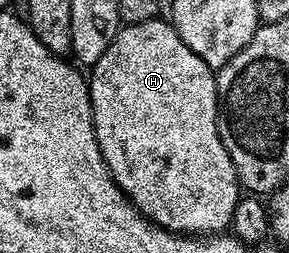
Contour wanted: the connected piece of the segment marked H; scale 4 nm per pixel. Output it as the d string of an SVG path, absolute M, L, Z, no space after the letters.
M156 17L143 21L141 24L122 26L117 36L107 45L107 53L99 57L99 61L92 64L88 72L87 82L89 96L91 97L91 109L93 110L93 124L95 125L95 137L99 141L99 149L103 153L103 161L111 173L111 177L117 182L117 187L133 202L139 214L155 227L162 227L165 231L175 231L179 235L196 235L198 237L212 237L224 232L232 224L235 205L239 198L239 184L237 174L233 168L231 157L219 137L217 128L217 76L214 68L208 67L196 53L179 37L179 33L173 28L168 18Z

